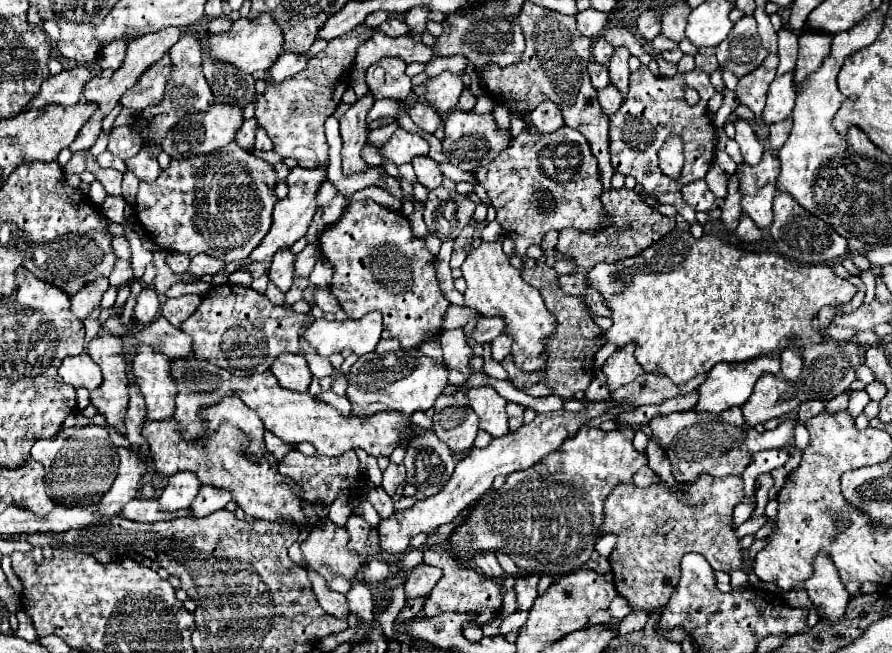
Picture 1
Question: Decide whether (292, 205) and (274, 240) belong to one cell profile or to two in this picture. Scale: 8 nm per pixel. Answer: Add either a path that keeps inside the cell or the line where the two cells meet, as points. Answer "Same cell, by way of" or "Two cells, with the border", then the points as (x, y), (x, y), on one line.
Same cell, by way of (287, 223)

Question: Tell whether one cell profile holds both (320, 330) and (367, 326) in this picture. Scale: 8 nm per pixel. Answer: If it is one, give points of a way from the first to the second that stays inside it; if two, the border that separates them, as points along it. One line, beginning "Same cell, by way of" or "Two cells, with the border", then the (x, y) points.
Same cell, by way of (343, 334)

